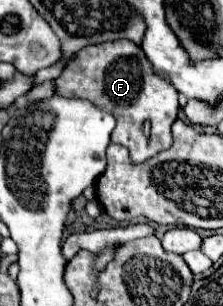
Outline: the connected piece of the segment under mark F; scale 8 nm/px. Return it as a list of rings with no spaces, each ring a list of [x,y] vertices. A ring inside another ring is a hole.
[[[128,39],[106,41],[82,47],[64,67],[62,75],[52,81],[56,95],[68,99],[86,99],[96,107],[114,115],[116,127],[112,143],[120,143],[130,151],[132,163],[144,163],[160,151],[172,147],[172,123],[178,115],[178,91],[152,71],[144,51]],[[144,121],[150,121],[150,135],[144,135]]]

